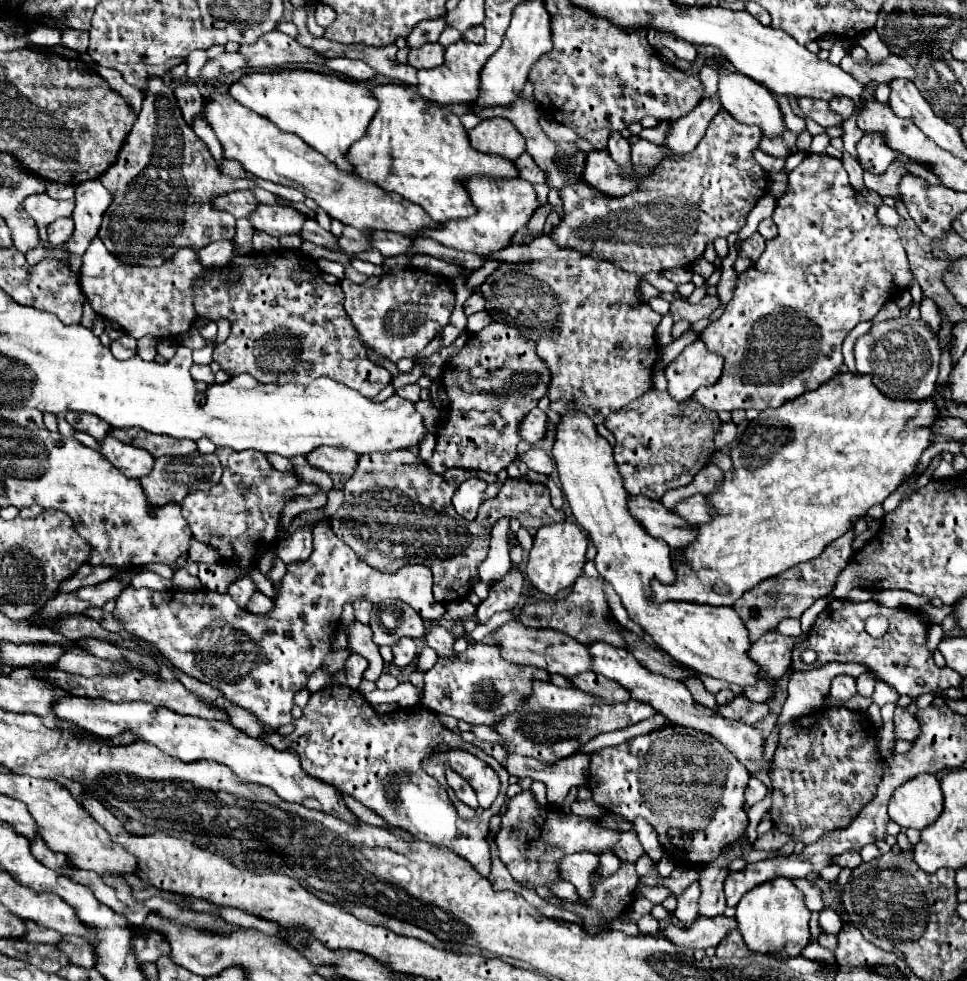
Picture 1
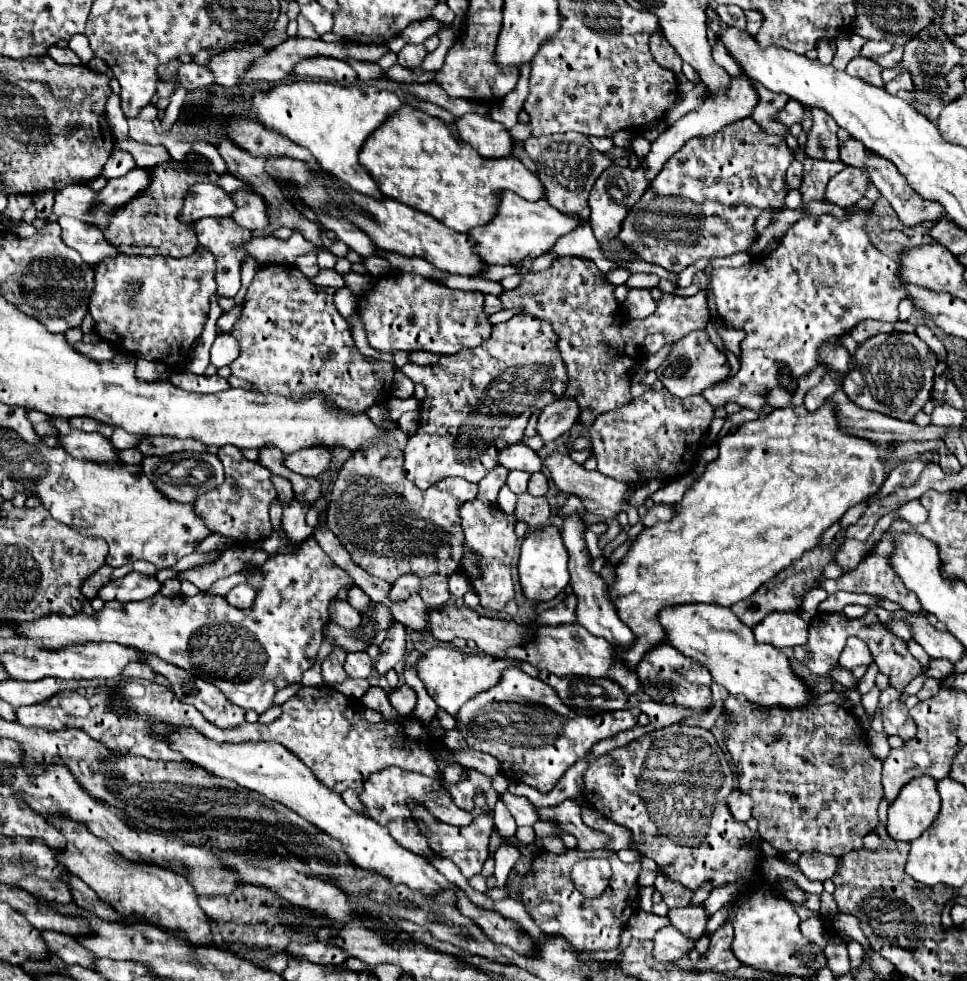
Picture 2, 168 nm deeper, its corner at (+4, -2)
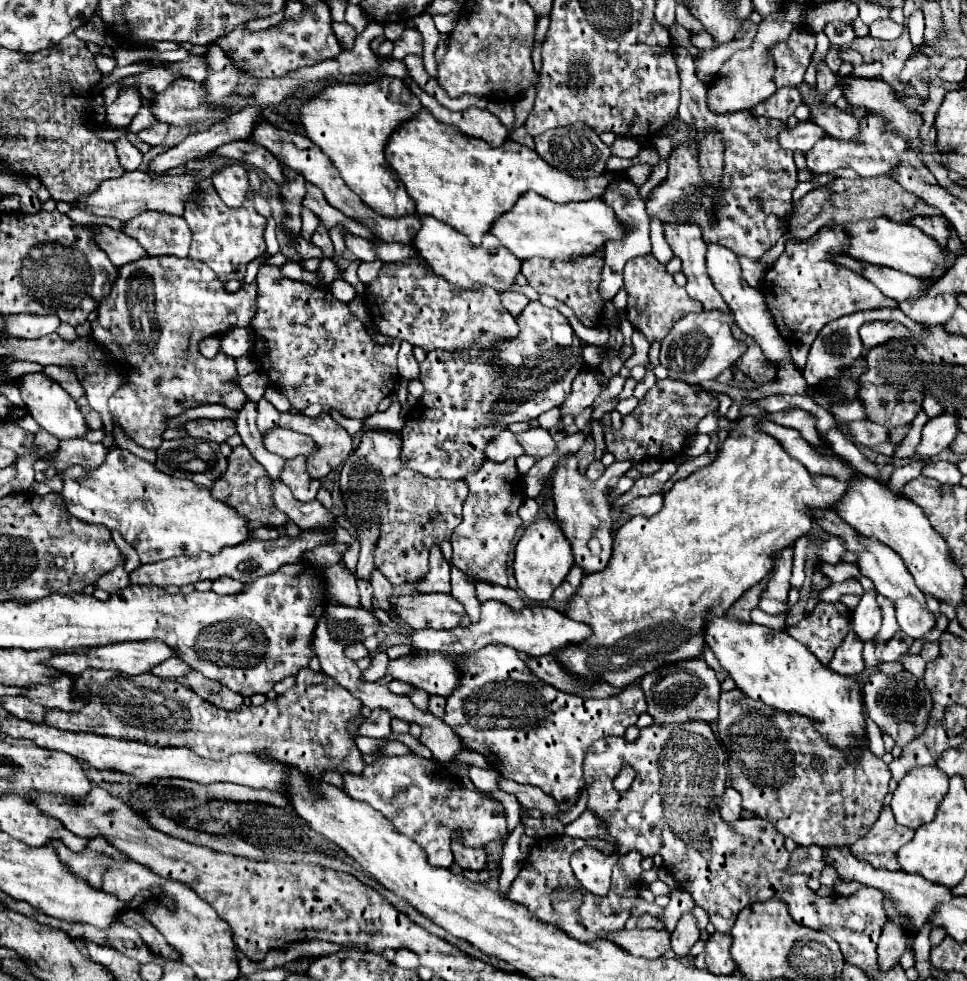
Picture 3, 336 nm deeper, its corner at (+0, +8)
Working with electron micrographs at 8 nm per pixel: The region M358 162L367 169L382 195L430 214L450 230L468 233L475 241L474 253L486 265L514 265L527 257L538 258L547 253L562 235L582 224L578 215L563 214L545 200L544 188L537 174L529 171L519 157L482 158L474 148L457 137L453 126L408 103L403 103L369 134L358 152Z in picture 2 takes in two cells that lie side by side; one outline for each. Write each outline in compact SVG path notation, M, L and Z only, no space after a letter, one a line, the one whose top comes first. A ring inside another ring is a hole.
M403 103L369 134L358 152L358 162L367 169L382 195L430 214L450 230L462 234L486 225L494 217L499 205L498 193L502 191L511 191L528 201L544 198L537 174L529 171L519 157L482 158L457 137L453 126L408 103Z
M508 190L498 195L499 205L494 217L486 225L477 226L468 233L475 241L474 253L482 258L486 265L514 265L527 257L538 258L547 253L562 235L570 233L582 224L578 215L563 214L545 198L540 201L528 201Z

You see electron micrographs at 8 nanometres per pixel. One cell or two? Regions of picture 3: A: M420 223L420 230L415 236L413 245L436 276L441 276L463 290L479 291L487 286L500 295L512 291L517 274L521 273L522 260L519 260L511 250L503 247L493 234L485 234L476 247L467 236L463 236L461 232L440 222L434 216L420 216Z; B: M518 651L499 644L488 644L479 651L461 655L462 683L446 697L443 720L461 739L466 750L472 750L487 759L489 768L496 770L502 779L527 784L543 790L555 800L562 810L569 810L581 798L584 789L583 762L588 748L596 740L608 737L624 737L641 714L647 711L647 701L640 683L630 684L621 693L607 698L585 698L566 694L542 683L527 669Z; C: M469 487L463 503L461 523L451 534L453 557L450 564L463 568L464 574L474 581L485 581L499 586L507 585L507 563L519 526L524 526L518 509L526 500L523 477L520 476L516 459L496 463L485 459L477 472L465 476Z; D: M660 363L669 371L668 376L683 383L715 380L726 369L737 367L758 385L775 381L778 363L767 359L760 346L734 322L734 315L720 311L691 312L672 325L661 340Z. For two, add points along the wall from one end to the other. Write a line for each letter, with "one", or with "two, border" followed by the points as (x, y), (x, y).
A: one
B: one
C: one
D: two, border (733, 321), (731, 332), (744, 345), (744, 350), (734, 362), (734, 366)

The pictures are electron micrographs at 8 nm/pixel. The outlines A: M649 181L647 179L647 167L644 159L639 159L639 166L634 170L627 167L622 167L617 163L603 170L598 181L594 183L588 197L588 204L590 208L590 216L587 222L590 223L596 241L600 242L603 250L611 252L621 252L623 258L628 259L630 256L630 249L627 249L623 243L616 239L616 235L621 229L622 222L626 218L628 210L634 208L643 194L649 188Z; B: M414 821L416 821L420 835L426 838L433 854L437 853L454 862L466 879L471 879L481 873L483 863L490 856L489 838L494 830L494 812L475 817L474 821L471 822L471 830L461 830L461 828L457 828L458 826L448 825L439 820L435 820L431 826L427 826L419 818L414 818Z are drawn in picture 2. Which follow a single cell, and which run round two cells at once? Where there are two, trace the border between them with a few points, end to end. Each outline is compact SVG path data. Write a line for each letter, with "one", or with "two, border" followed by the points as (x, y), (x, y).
A: one
B: one

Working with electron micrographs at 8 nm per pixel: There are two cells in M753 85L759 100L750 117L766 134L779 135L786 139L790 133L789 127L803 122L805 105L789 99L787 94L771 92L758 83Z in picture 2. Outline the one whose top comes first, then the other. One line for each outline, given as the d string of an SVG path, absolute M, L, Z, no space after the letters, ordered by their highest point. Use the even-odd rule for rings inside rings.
M758 83L753 85L756 88L759 100L750 117L755 120L762 130L766 131L766 134L779 135L781 138L786 139L787 134L790 133L789 127L779 122L776 115L779 115L779 112L789 102L790 99L787 94L771 92Z
M790 99L787 105L783 107L783 110L776 115L776 119L783 123L784 126L792 126L795 123L803 122L805 116L805 105L801 102L796 102L795 99Z

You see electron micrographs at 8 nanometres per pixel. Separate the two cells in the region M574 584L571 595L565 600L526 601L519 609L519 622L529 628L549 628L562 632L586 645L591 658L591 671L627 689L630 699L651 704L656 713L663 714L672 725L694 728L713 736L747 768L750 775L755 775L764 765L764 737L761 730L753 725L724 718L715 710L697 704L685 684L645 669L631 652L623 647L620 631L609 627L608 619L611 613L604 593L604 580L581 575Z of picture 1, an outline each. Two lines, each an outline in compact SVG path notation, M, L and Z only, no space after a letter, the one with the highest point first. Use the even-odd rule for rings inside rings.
M581 575L574 584L571 595L565 600L526 601L519 609L519 622L529 628L549 628L562 632L583 645L603 642L623 647L620 631L612 630L608 624L611 613L604 593L604 580Z
M598 642L589 643L586 645L586 648L591 658L590 670L595 672L595 674L605 676L608 680L616 682L620 687L627 689L630 699L651 704L656 713L663 714L663 717L669 719L672 725L694 728L697 731L713 736L725 748L728 748L729 752L747 768L750 775L755 775L762 768L764 765L764 737L761 730L754 728L753 725L724 718L715 710L697 704L685 684L648 671L642 664L637 662L637 659L625 647L616 647L611 646L611 644Z

